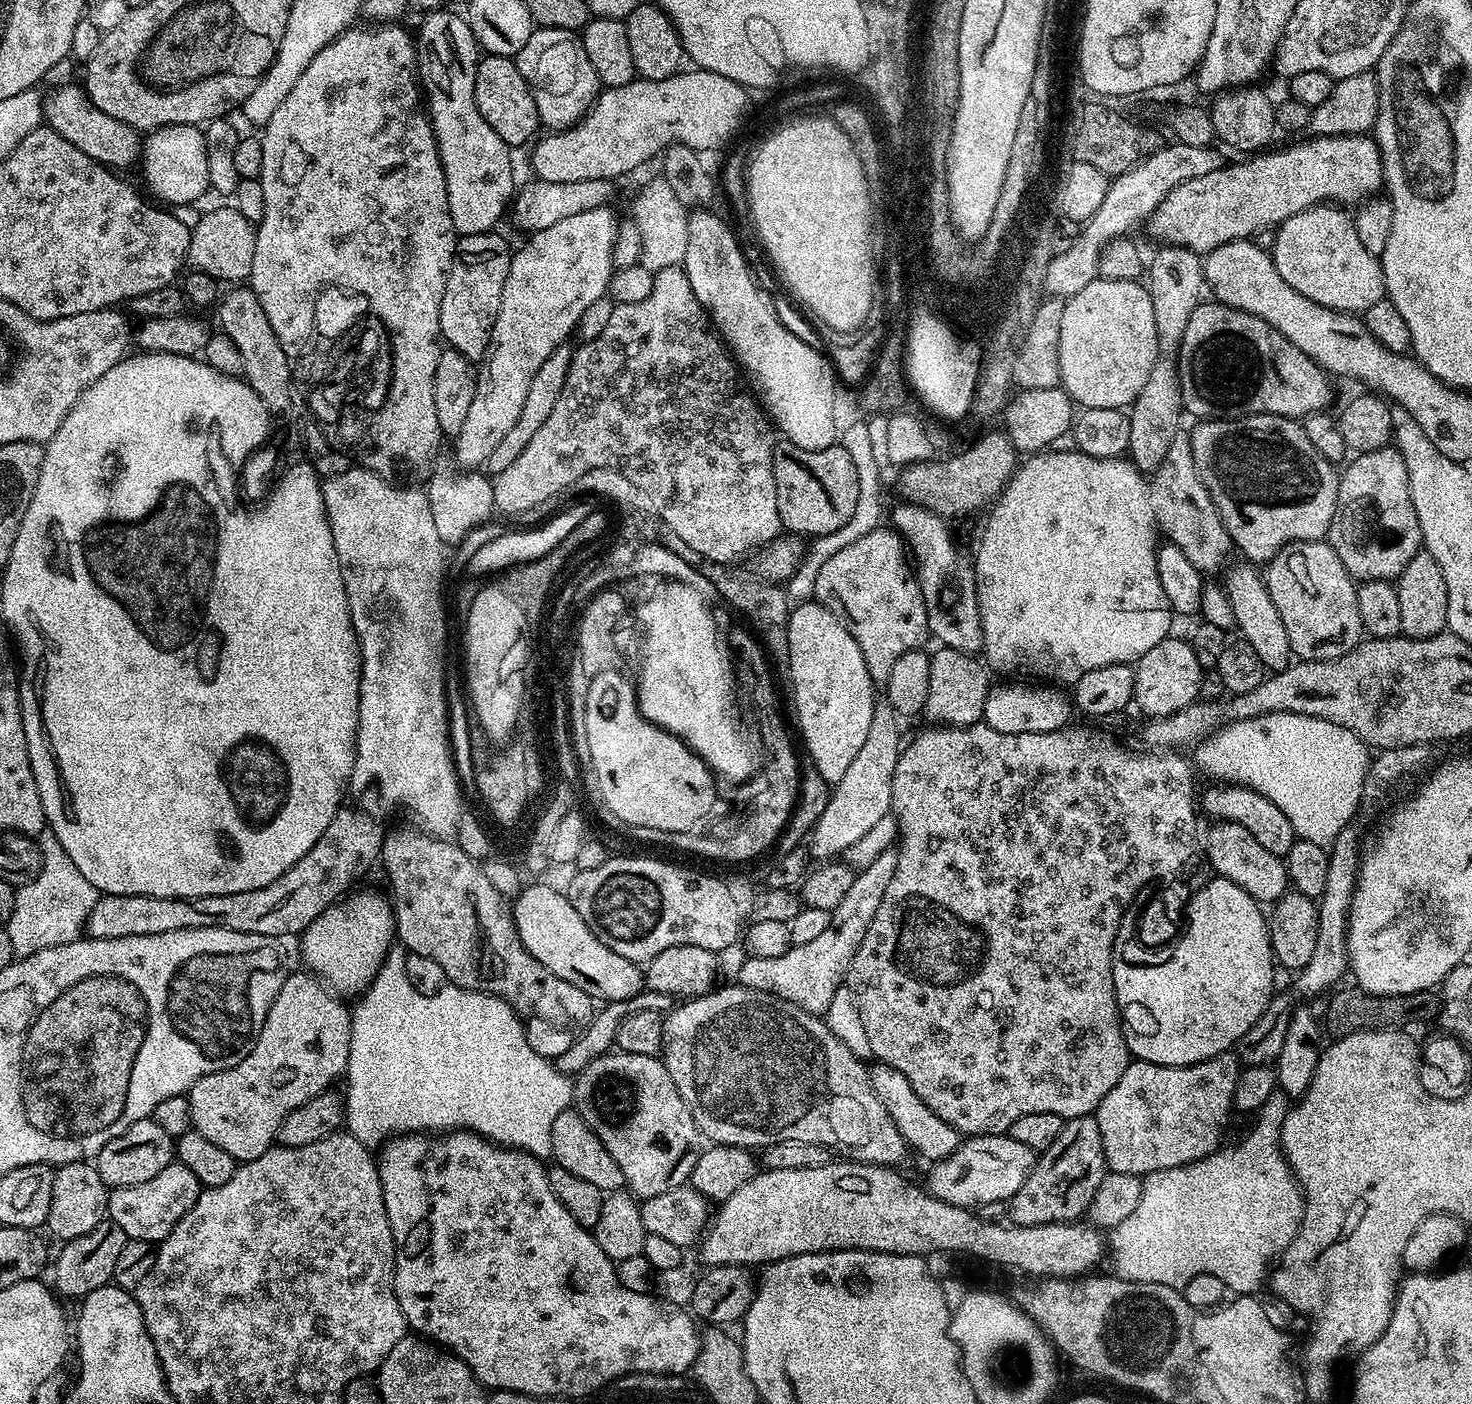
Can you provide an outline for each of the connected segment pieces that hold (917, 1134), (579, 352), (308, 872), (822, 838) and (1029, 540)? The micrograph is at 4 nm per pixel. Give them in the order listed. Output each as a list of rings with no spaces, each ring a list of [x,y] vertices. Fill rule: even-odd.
[[[877,1063],[875,1067],[876,1069],[873,1067],[870,1072],[874,1094],[878,1094],[878,1102],[886,1106],[886,1114],[890,1114],[894,1126],[898,1126],[905,1144],[910,1146],[911,1151],[925,1156],[928,1162],[945,1160],[947,1156],[957,1152],[962,1143],[962,1133],[954,1126],[942,1122],[942,1118],[938,1118],[938,1114],[934,1114],[934,1110],[930,1110],[930,1106],[926,1106],[926,1102],[922,1102],[918,1094],[914,1094],[914,1086],[906,1082],[906,1074],[886,1064]]]
[[[683,267],[664,268],[655,273],[654,286],[649,297],[633,304],[616,304],[613,309],[604,324],[604,329],[593,340],[586,341],[581,348],[577,347],[573,351],[570,370],[562,386],[562,394],[558,394],[558,402],[553,412],[546,418],[545,424],[535,432],[534,439],[527,444],[526,450],[522,450],[522,454],[518,454],[512,465],[506,466],[506,470],[495,473],[492,480],[495,511],[509,512],[512,518],[519,517],[520,512],[532,506],[555,501],[554,498],[559,492],[564,492],[571,484],[578,483],[584,475],[587,477],[595,472],[596,464],[620,464],[620,468],[624,468],[624,472],[628,472],[628,476],[632,476],[636,484],[644,484],[644,488],[652,492],[652,504],[656,504],[656,508],[664,512],[663,521],[672,524],[678,538],[682,538],[682,542],[686,542],[686,546],[690,546],[690,550],[694,550],[703,559],[712,560],[715,564],[732,566],[742,561],[740,559],[743,556],[750,555],[755,548],[758,548],[757,550],[768,548],[782,532],[772,473],[772,450],[778,443],[778,436],[763,407],[751,395],[748,397],[740,389],[740,384],[736,381],[737,365],[723,339],[714,331],[707,311],[698,302]]]
[[[349,806],[341,807],[336,816],[326,826],[326,834],[318,840],[302,857],[301,860],[282,878],[270,882],[270,886],[262,886],[258,890],[246,890],[242,894],[222,894],[221,896],[199,896],[193,900],[175,900],[174,898],[154,898],[153,896],[105,896],[101,895],[100,901],[94,906],[94,910],[88,915],[87,935],[94,940],[106,938],[138,938],[139,936],[161,936],[187,928],[221,928],[222,930],[234,930],[242,934],[262,934],[263,936],[299,937],[333,904],[337,903],[345,895],[344,891],[355,880],[360,880],[372,868],[372,863],[381,859],[384,851],[384,837],[386,829],[372,816],[364,812],[355,812]]]
[[[877,703],[874,718],[870,722],[870,734],[866,736],[862,750],[858,750],[858,755],[854,762],[850,762],[846,774],[842,774],[840,781],[833,787],[830,802],[826,802],[822,818],[818,818],[815,828],[812,829],[811,855],[816,855],[820,859],[818,861],[828,862],[833,858],[843,857],[848,848],[873,830],[878,820],[890,812],[894,772],[902,751],[899,723],[901,721],[895,710],[888,703]]]
[[[1181,434],[1170,442],[1170,451],[1166,454],[1166,462],[1154,473],[1156,480],[1151,484],[1149,477],[1139,472],[1127,459],[1113,458],[1110,460],[1099,460],[1079,450],[1072,452],[1056,452],[1057,450],[1045,450],[1039,454],[1027,457],[1028,462],[1017,469],[1012,476],[1011,483],[1005,488],[1000,499],[992,505],[987,513],[988,521],[984,524],[984,533],[980,536],[980,549],[974,552],[974,567],[976,569],[976,593],[980,602],[980,621],[984,623],[984,647],[982,649],[986,664],[993,673],[1001,672],[1004,678],[1016,678],[1019,672],[1029,672],[1040,682],[1051,682],[1056,686],[1074,686],[1080,680],[1082,672],[1098,670],[1102,666],[1111,664],[1131,664],[1150,650],[1150,646],[1158,646],[1158,642],[1169,639],[1174,621],[1174,613],[1166,593],[1162,590],[1162,582],[1158,582],[1158,566],[1154,555],[1154,544],[1152,548],[1152,523],[1157,520],[1164,527],[1171,543],[1176,544],[1184,551],[1186,558],[1194,562],[1201,573],[1209,574],[1215,568],[1225,567],[1224,559],[1228,551],[1233,551],[1232,537],[1224,528],[1222,518],[1198,474],[1192,457],[1192,441],[1187,435]]]

